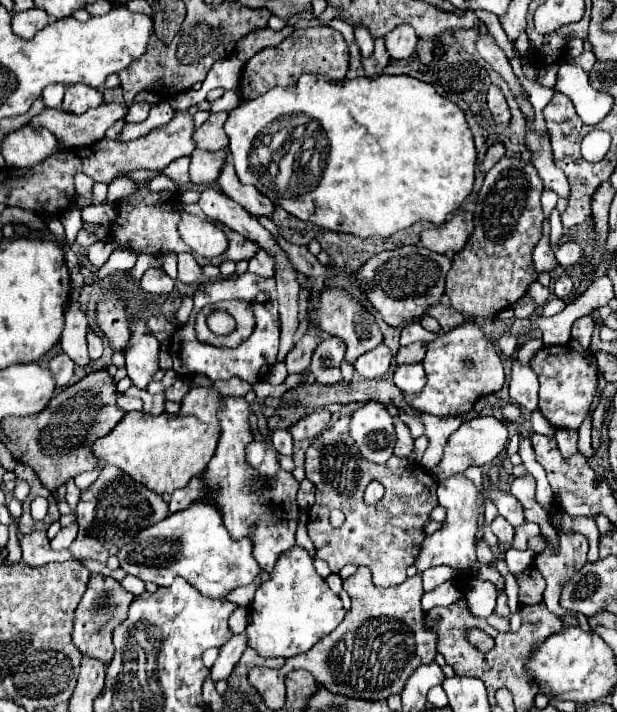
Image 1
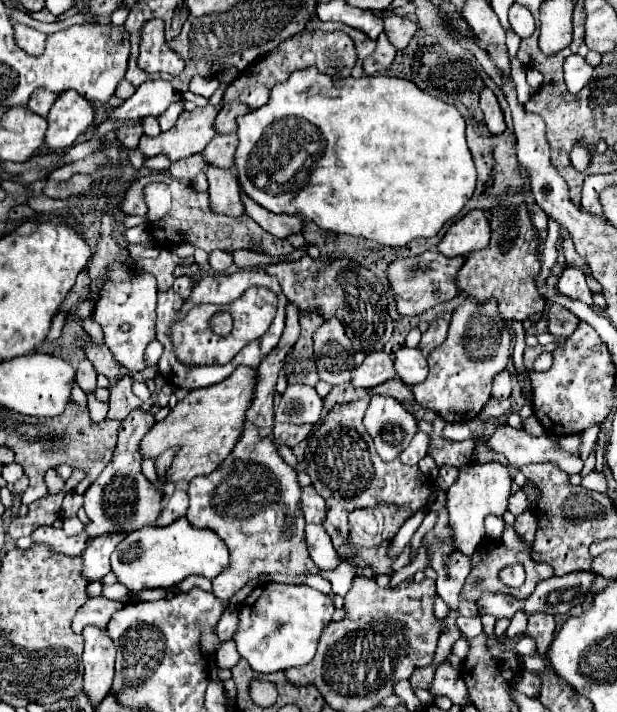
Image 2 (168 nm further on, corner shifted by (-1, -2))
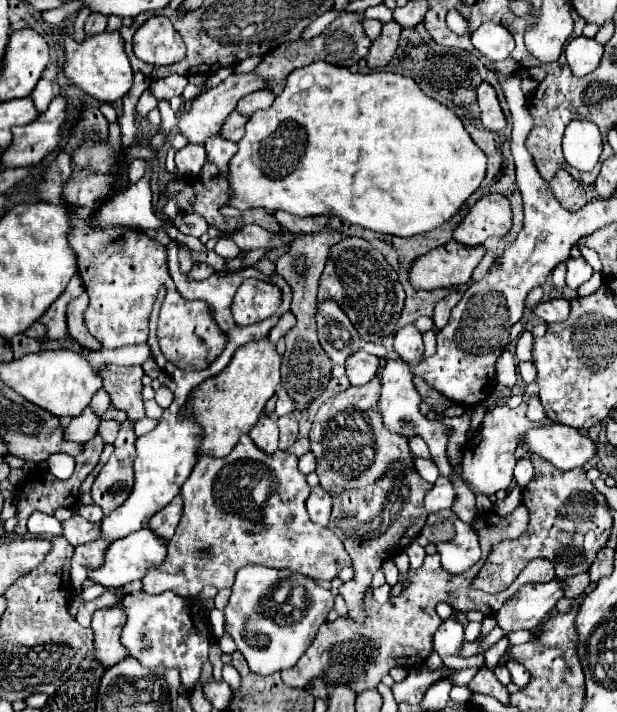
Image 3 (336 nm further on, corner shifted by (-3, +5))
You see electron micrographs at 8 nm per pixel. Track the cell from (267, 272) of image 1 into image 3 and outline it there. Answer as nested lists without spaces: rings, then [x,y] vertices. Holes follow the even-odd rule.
[[[352,237],[342,239],[330,249],[318,291],[318,301],[326,299],[340,305],[364,341],[378,343],[396,331],[396,321],[400,319],[404,305],[404,289],[398,283],[396,271],[386,263],[382,253],[376,251],[366,239]]]

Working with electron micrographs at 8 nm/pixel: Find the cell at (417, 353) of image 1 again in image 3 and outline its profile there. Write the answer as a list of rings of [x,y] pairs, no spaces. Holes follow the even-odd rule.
[[[450,293],[448,297],[444,297],[442,301],[438,301],[436,303],[436,307],[434,307],[434,315],[432,315],[432,321],[434,321],[434,325],[436,325],[436,329],[442,329],[446,323],[448,323],[448,319],[450,319],[450,311],[452,311],[452,307],[460,301],[460,293]]]

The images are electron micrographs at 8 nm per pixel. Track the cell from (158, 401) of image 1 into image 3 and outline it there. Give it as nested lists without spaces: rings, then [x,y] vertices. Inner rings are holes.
[[[126,419],[114,441],[112,457],[102,467],[92,485],[92,499],[98,507],[102,507],[104,515],[124,505],[124,501],[130,497],[134,485],[134,459],[136,459],[134,423]]]

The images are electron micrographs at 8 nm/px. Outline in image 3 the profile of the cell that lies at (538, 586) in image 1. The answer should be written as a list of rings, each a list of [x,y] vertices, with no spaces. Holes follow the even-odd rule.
[[[518,505],[506,519],[500,519],[496,513],[482,513],[474,519],[472,527],[478,533],[482,547],[482,559],[476,565],[472,565],[460,575],[448,575],[440,565],[440,557],[428,555],[420,569],[410,569],[410,585],[384,605],[376,603],[372,597],[372,589],[368,589],[364,593],[364,625],[356,625],[356,621],[352,621],[352,617],[348,615],[338,617],[336,621],[326,621],[316,633],[316,639],[304,653],[304,657],[300,657],[300,661],[292,669],[282,671],[282,681],[290,687],[306,687],[308,683],[312,683],[312,679],[324,679],[328,687],[336,685],[336,681],[348,681],[354,693],[374,689],[392,667],[410,669],[424,663],[430,657],[432,635],[442,623],[442,619],[436,613],[436,605],[440,601],[450,603],[458,611],[478,609],[484,615],[496,615],[502,603],[510,599],[524,583],[544,583],[554,577],[552,563],[548,559],[534,559],[526,565],[526,571],[522,571],[506,591],[496,595],[472,591],[470,581],[480,571],[480,565],[484,565],[484,561],[488,559],[492,545],[498,545],[498,541],[516,539],[528,531],[528,509],[524,505]]]

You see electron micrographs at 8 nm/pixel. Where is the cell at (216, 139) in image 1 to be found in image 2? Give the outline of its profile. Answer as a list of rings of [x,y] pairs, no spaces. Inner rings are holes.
[[[228,102],[222,112],[216,118],[216,132],[218,134],[230,134],[236,132],[236,118],[242,114],[248,114],[250,106],[242,104],[242,102]]]

